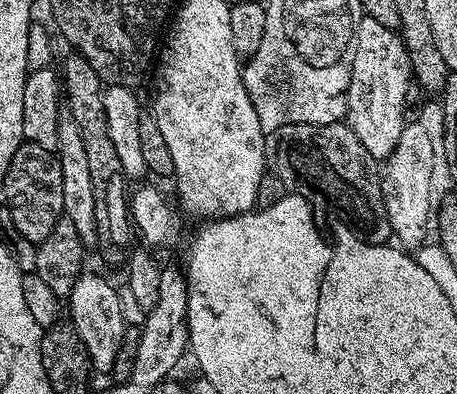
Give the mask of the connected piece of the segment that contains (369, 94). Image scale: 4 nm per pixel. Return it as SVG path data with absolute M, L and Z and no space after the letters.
M363 16L356 36L350 87L346 93L345 121L375 160L385 160L396 148L404 125L402 114L408 105L406 93L412 87L410 61L401 33Z

